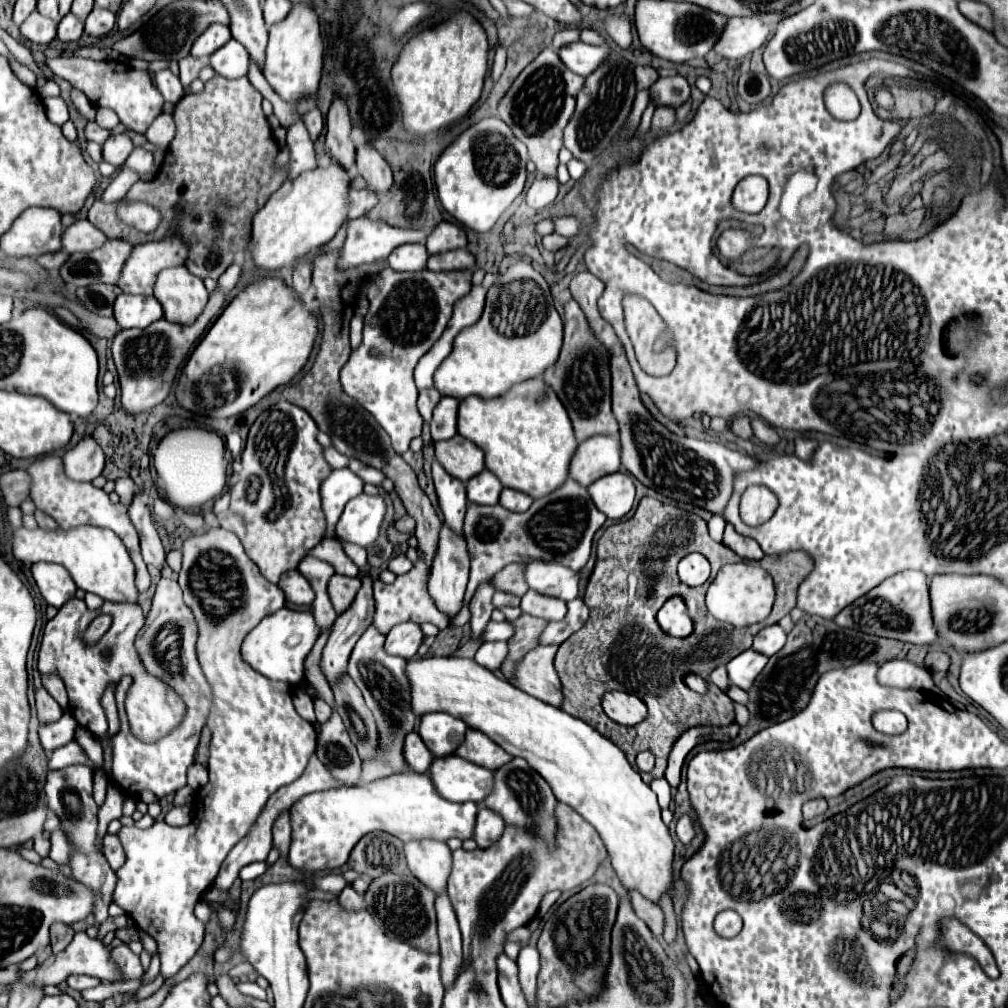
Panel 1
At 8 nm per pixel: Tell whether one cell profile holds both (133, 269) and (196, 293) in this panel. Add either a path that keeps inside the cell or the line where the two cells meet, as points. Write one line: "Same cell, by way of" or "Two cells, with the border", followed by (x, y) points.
Two cells, with the border (154, 294), (154, 284), (156, 283), (158, 274), (163, 269), (185, 264)

